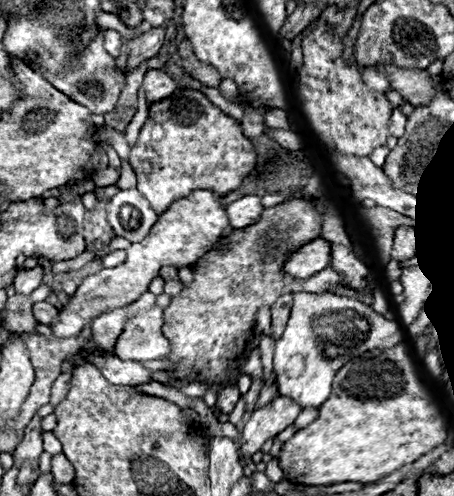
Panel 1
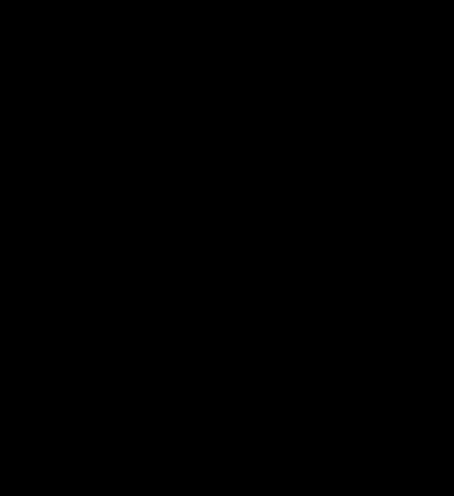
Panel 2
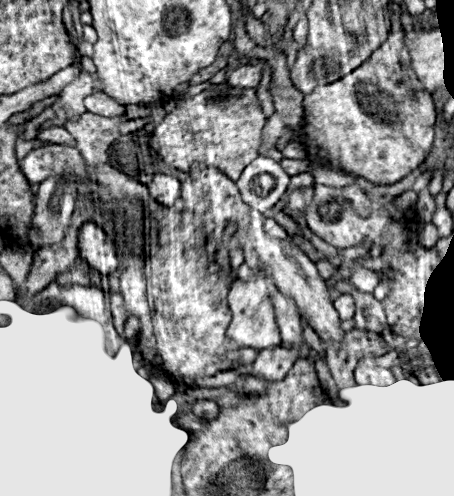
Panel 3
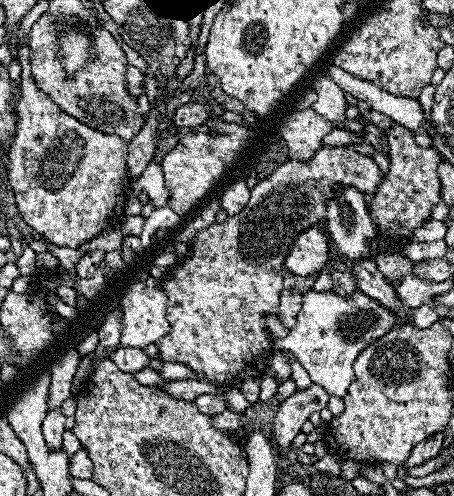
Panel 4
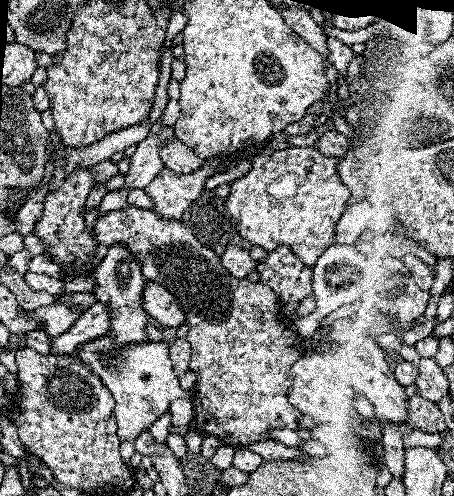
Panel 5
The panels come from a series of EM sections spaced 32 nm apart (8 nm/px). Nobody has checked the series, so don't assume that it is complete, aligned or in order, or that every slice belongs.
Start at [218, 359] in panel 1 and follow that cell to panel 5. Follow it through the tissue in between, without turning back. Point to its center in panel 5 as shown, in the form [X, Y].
[240, 345]

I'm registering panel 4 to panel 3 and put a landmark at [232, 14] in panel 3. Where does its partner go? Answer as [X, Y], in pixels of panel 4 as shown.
[205, 47]

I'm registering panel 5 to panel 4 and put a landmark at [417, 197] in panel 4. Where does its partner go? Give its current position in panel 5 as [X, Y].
[56, 237]

